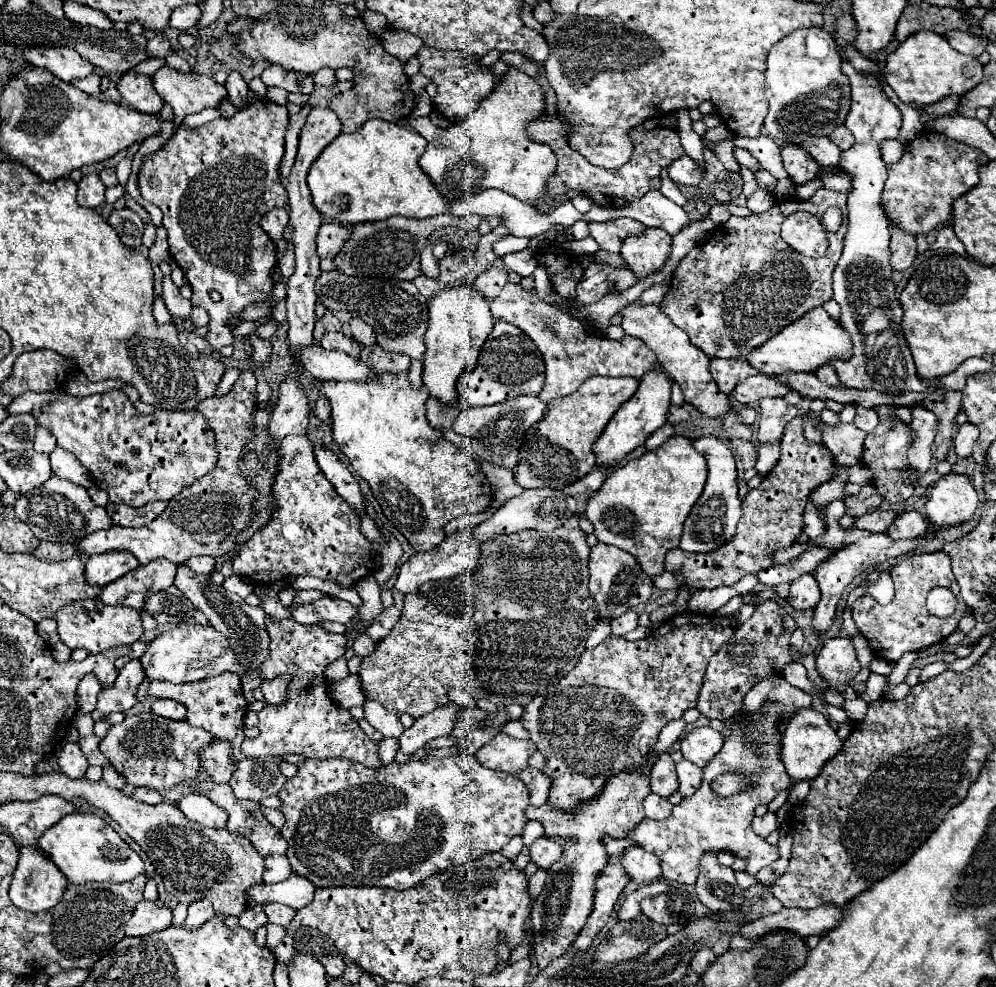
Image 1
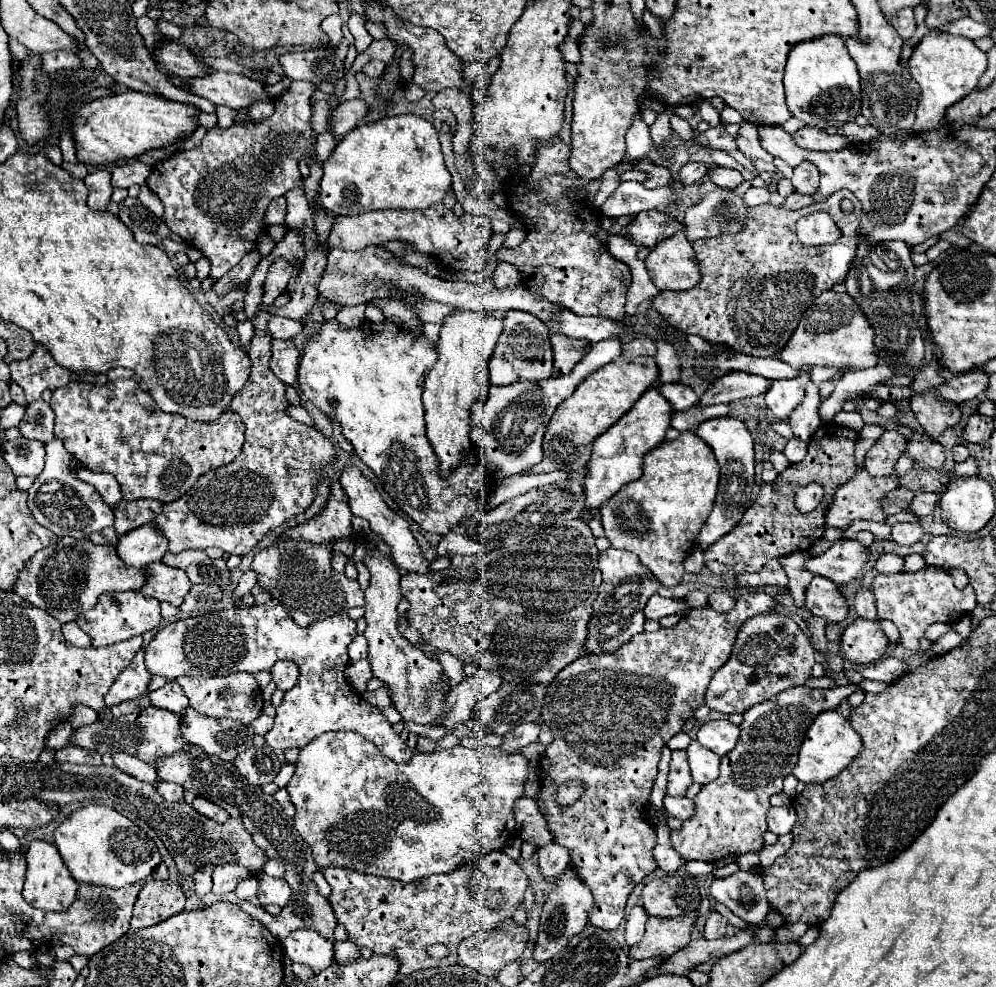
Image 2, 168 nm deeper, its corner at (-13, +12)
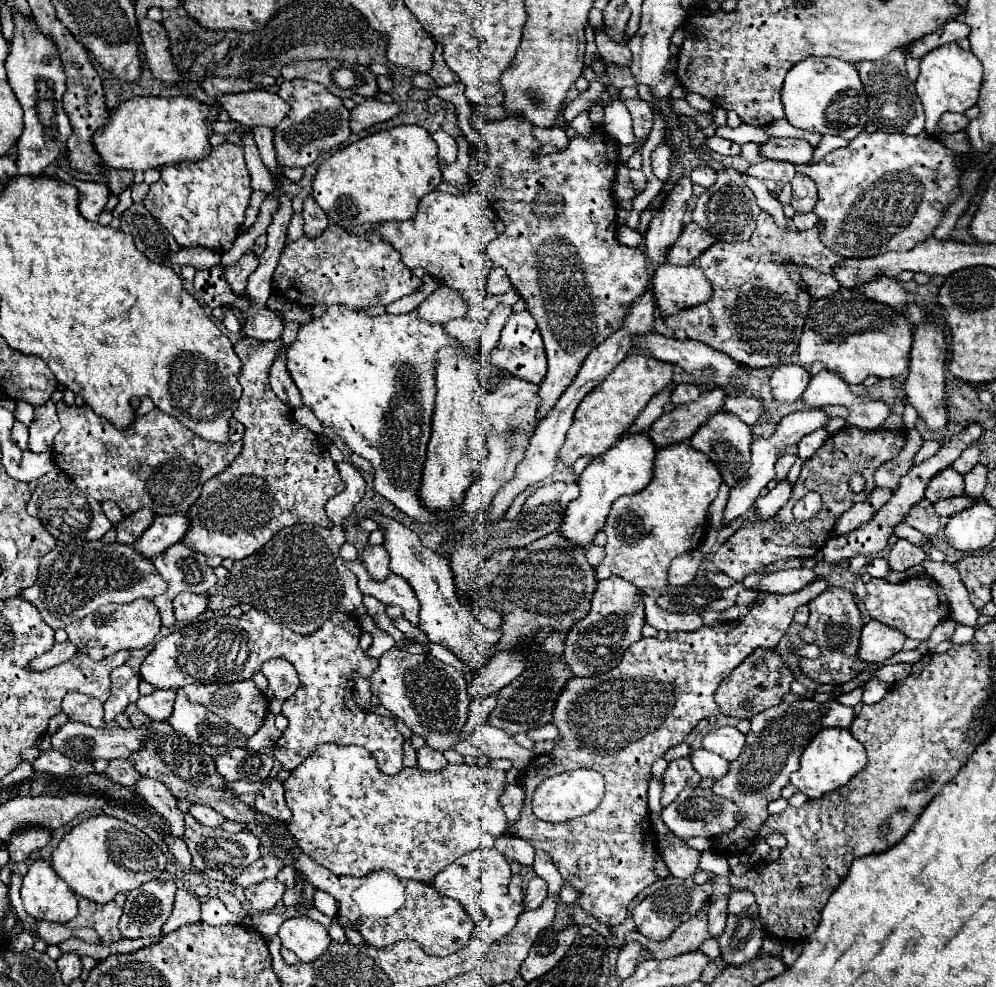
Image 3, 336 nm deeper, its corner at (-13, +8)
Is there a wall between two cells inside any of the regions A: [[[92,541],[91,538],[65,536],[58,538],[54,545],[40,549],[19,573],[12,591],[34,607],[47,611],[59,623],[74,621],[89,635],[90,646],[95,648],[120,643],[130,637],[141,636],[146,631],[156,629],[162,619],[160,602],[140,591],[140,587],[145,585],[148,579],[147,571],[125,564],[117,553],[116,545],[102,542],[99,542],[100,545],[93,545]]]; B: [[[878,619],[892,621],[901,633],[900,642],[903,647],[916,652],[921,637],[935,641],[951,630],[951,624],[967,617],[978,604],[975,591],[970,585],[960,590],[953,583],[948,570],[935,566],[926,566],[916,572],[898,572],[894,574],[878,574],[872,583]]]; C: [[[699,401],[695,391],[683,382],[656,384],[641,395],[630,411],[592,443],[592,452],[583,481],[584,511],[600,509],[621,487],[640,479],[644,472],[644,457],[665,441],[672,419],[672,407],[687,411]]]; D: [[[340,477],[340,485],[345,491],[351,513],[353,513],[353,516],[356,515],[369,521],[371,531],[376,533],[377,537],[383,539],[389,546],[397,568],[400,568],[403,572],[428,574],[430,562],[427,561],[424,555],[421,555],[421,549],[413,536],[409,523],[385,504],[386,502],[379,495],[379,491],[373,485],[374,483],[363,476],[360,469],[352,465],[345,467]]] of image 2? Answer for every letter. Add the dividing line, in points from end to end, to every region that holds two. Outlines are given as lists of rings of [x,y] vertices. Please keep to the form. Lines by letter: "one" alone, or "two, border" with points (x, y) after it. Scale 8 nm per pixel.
A: two, border (139, 590), (105, 591), (98, 597), (96, 603), (88, 610), (83, 611), (75, 621)
B: two, border (950, 624), (937, 621), (926, 629), (924, 635)
C: two, border (655, 386), (662, 396), (672, 406)
D: one

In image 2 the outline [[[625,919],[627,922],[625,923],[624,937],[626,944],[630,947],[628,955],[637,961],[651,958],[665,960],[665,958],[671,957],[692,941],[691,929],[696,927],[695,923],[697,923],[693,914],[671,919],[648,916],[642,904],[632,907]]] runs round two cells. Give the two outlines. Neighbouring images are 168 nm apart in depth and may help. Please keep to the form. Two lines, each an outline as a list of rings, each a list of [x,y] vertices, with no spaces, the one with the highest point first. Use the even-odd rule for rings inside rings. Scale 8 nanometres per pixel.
[[[642,904],[632,907],[631,911],[626,914],[625,923],[625,941],[629,947],[642,944],[644,940],[644,934],[646,930],[646,921],[648,921],[648,915]]]
[[[693,914],[664,919],[648,916],[642,944],[630,947],[629,954],[637,961],[651,958],[665,958],[680,951],[692,941],[691,932],[695,926]]]

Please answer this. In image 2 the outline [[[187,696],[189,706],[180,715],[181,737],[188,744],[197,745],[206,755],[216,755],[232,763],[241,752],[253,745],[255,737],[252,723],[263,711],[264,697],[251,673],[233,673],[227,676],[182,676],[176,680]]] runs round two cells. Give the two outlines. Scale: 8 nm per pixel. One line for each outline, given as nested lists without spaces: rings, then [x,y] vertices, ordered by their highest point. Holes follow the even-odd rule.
[[[233,673],[227,676],[182,676],[176,680],[187,696],[189,706],[194,711],[215,719],[228,718],[250,724],[263,711],[264,697],[255,677],[251,673]]]
[[[190,706],[180,716],[182,739],[197,745],[206,755],[216,755],[232,763],[237,755],[253,745],[256,733],[251,724],[228,718],[215,719],[194,711]]]

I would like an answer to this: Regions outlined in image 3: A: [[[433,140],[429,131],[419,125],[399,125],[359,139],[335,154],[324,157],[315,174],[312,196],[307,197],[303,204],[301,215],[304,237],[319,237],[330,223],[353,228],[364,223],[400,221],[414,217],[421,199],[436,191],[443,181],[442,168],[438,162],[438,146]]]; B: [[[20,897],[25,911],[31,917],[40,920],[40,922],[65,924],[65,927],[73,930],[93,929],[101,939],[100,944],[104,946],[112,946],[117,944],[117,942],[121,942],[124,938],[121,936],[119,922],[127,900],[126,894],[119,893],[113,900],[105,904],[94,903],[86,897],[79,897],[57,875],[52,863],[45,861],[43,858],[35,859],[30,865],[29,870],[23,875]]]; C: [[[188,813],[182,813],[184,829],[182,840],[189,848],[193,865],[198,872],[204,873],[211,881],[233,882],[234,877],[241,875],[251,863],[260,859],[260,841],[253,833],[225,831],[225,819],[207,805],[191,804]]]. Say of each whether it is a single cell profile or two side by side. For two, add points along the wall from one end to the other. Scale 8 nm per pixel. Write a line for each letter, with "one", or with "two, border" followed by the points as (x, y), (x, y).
A: two, border (312, 195), (317, 206), (331, 222)
B: two, border (79, 897), (77, 899), (77, 914), (64, 923)
C: two, border (188, 813), (202, 825), (223, 828)

